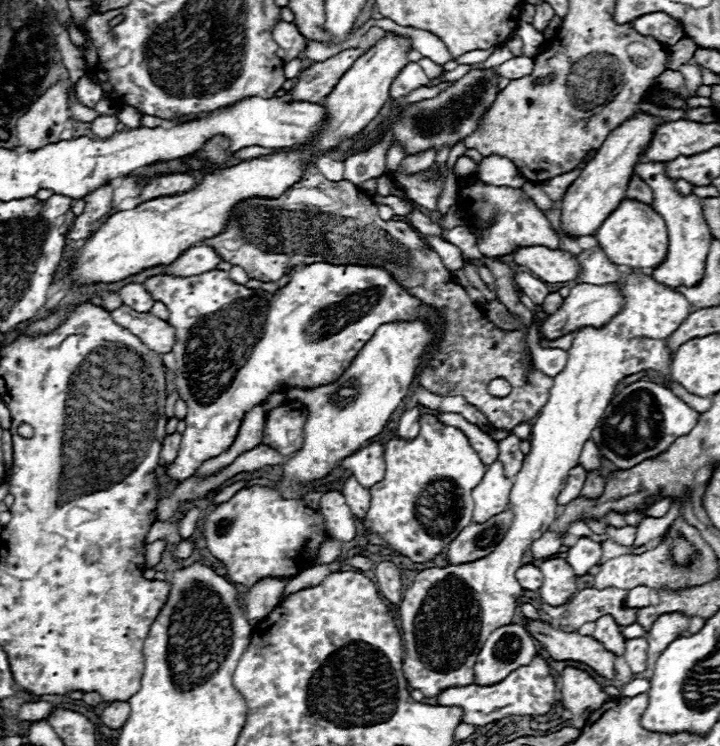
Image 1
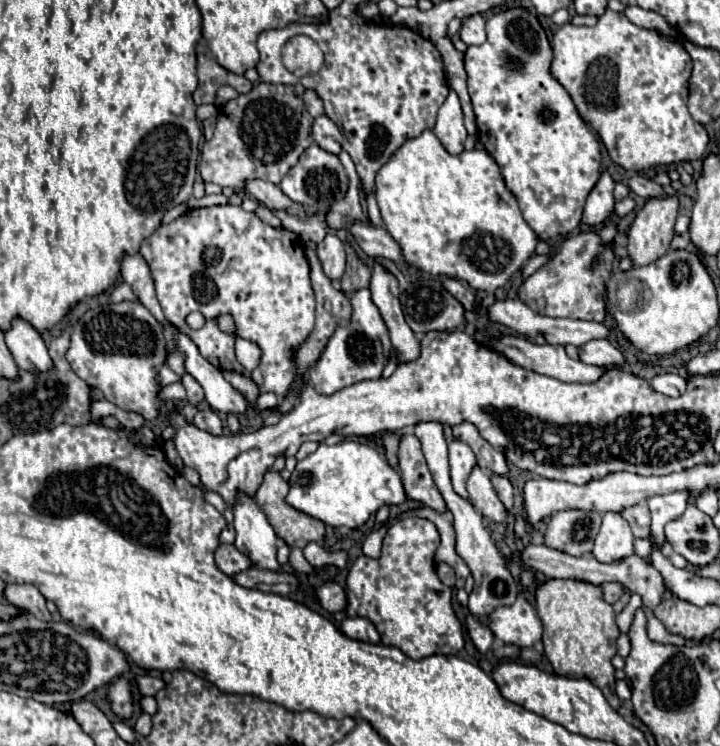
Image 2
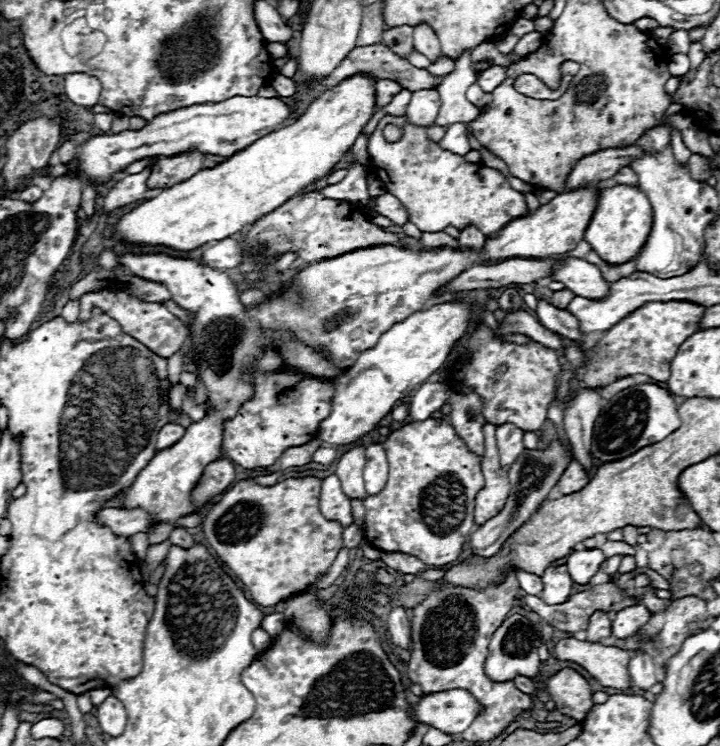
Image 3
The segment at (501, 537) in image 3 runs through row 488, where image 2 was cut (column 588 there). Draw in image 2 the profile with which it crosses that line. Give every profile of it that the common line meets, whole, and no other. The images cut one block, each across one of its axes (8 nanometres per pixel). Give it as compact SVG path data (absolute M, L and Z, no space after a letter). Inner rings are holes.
M594 510L554 512L544 534L544 544L572 556L582 556L592 550L600 522L602 516Z

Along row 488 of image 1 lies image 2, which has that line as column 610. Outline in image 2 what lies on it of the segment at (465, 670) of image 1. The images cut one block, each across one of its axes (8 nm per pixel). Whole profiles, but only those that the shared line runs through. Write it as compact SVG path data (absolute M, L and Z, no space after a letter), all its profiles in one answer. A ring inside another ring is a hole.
M606 512L602 528L594 540L594 558L600 562L614 562L634 554L634 536L628 522L618 512Z

